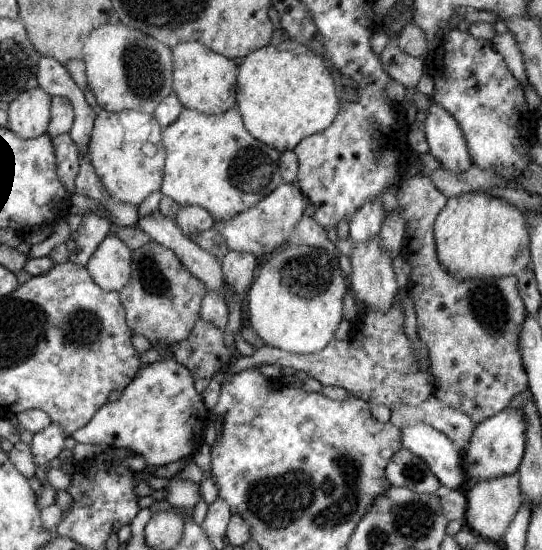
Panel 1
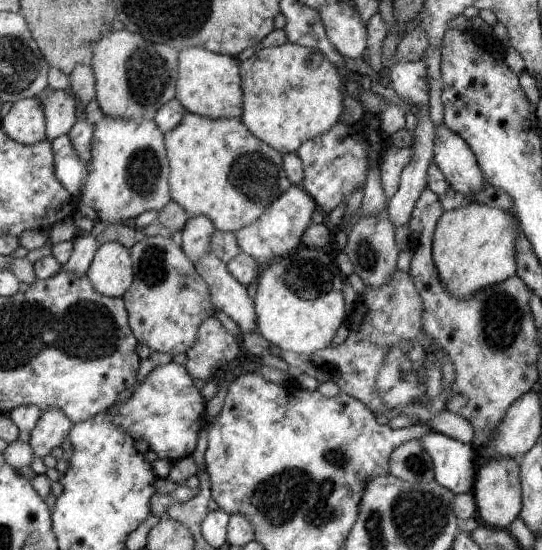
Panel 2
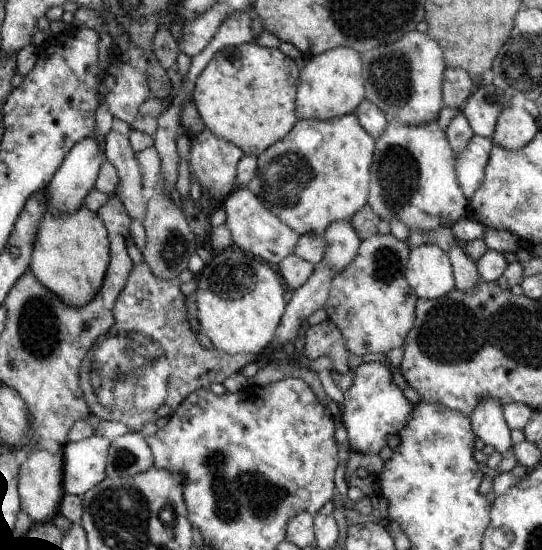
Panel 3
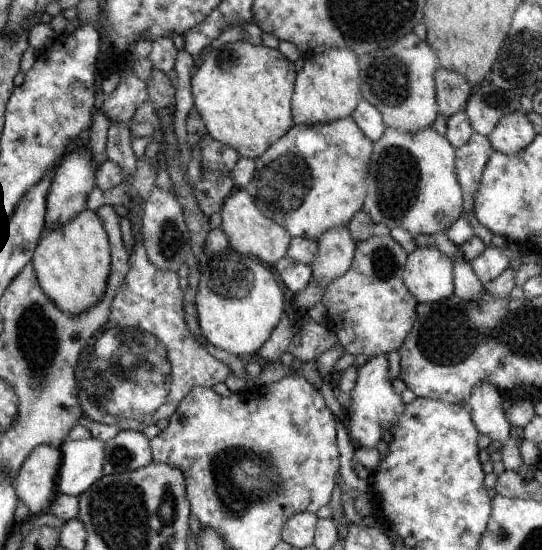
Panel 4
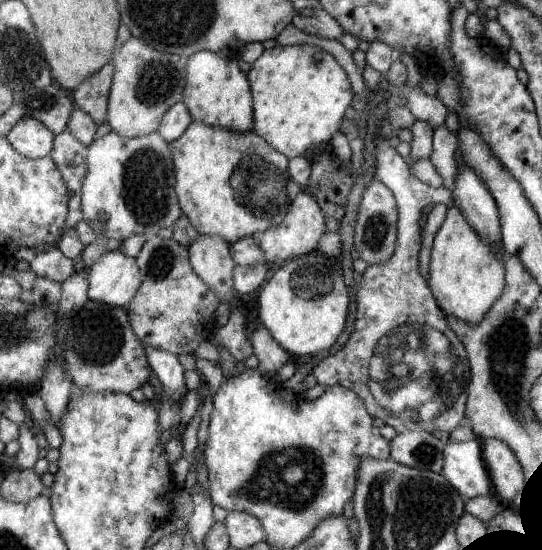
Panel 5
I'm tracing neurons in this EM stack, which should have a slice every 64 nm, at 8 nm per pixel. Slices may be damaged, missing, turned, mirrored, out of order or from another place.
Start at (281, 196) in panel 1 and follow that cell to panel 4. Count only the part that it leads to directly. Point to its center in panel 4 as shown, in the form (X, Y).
(248, 231)

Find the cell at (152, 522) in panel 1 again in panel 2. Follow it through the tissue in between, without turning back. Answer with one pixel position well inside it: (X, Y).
(169, 542)

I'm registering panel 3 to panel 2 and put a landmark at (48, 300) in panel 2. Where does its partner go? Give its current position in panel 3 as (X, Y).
(493, 300)

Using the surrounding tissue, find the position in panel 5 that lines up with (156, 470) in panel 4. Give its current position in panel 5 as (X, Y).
(385, 470)

